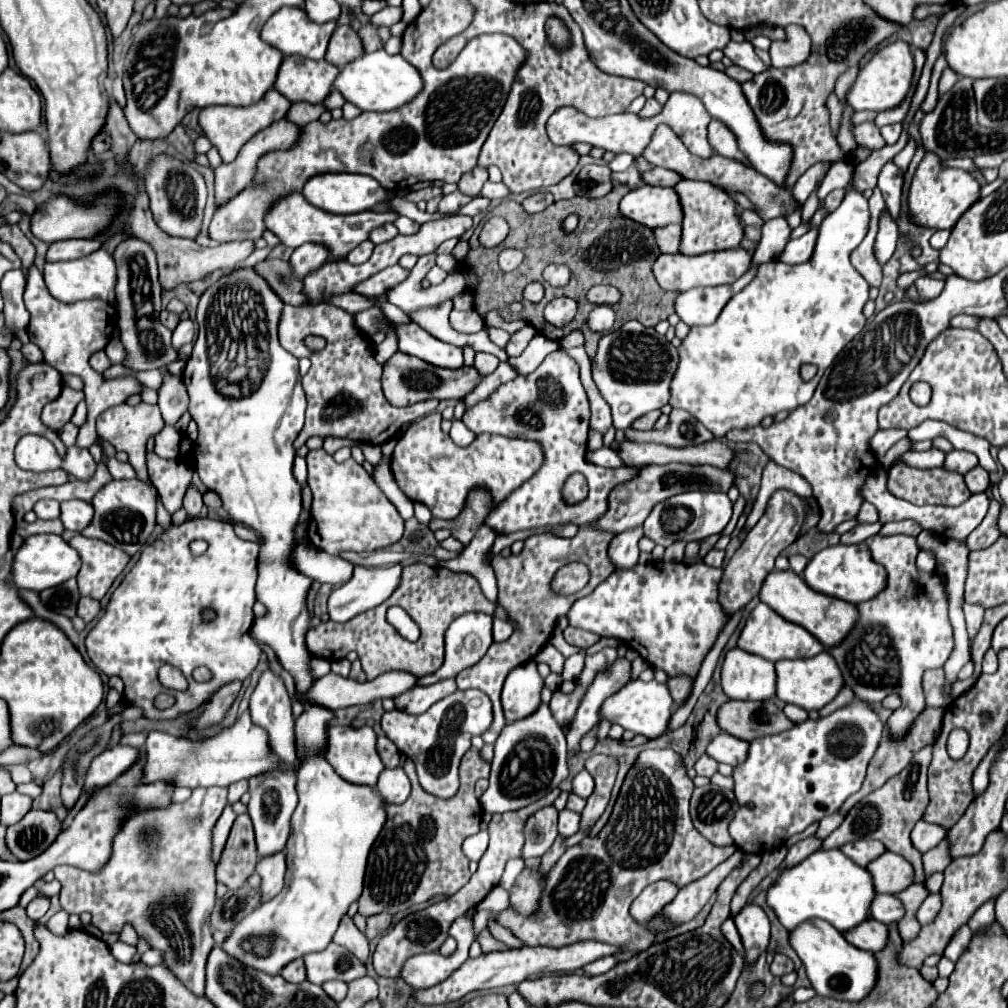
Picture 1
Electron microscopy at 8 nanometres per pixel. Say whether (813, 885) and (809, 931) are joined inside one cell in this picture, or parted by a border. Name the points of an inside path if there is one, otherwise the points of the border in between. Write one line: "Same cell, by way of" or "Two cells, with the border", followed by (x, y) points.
Two cells, with the border (790, 932), (796, 929), (797, 925), (805, 921), (825, 920), (843, 934)

